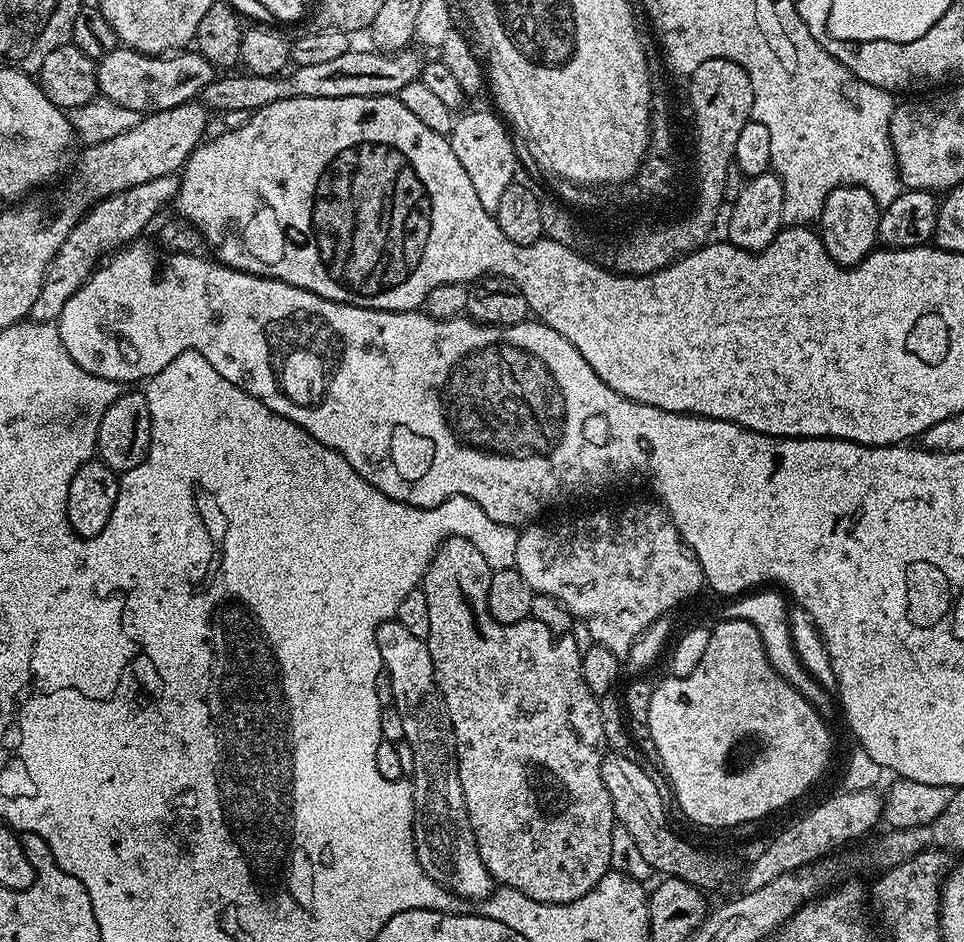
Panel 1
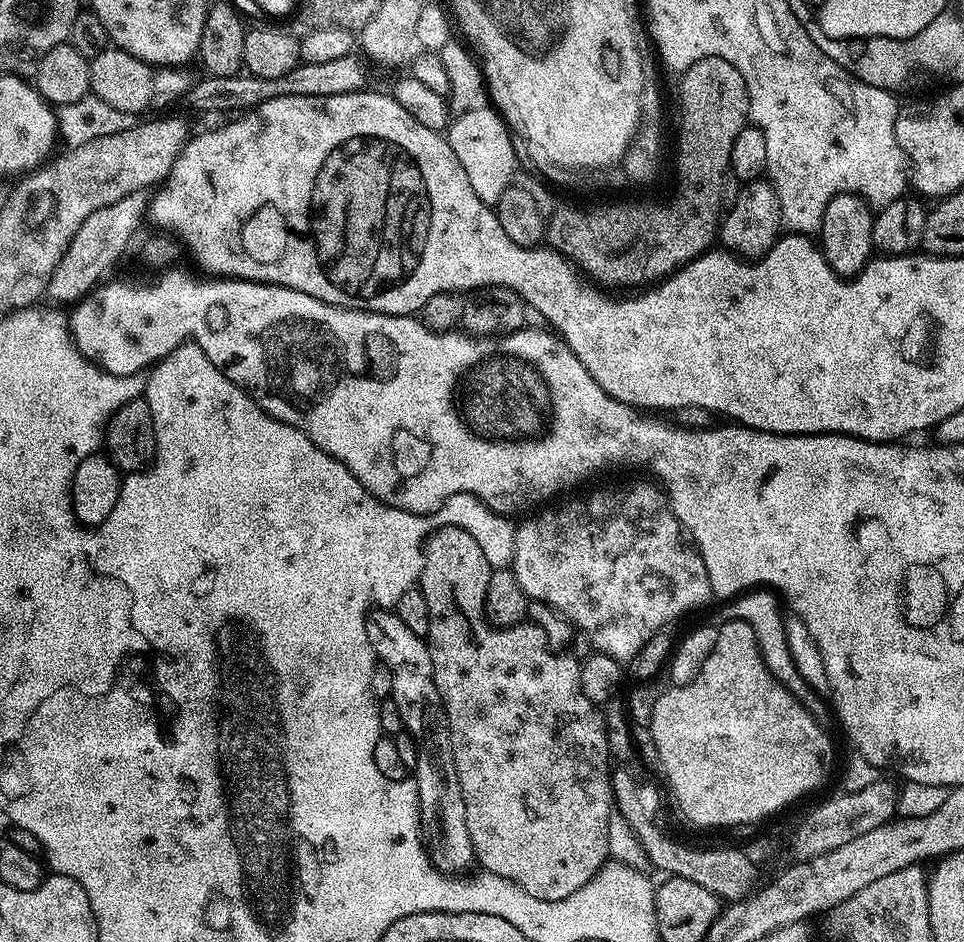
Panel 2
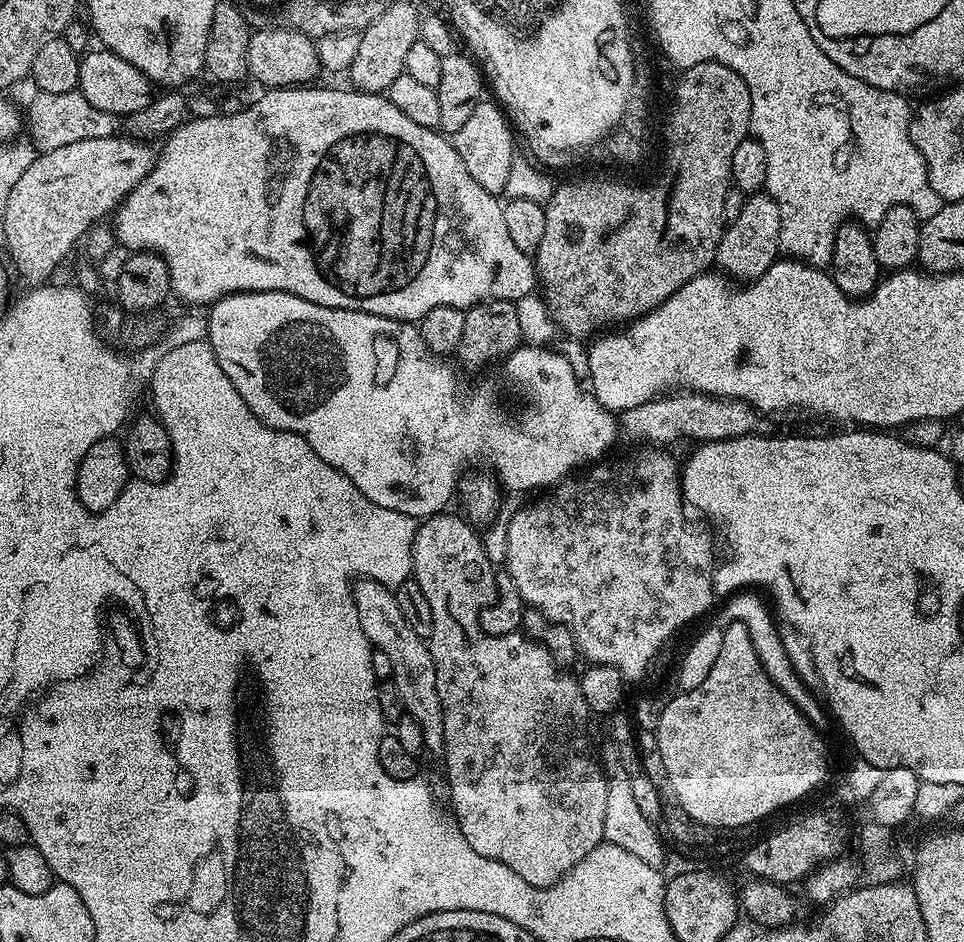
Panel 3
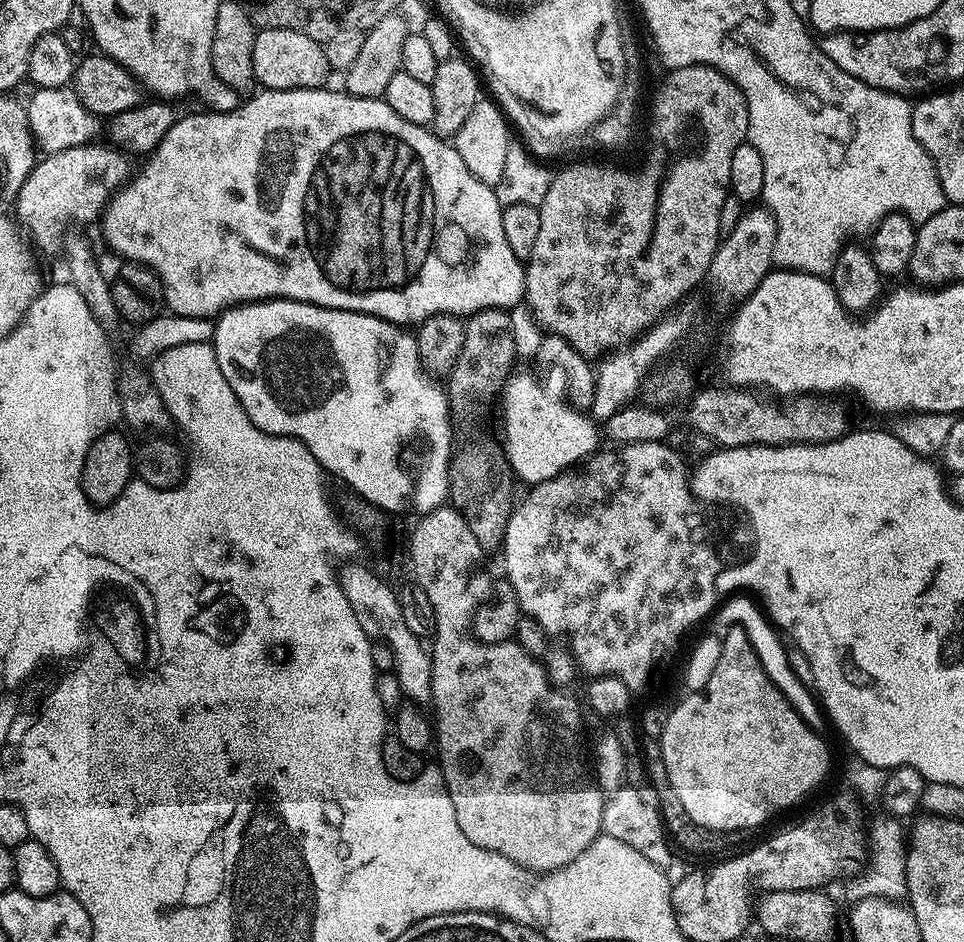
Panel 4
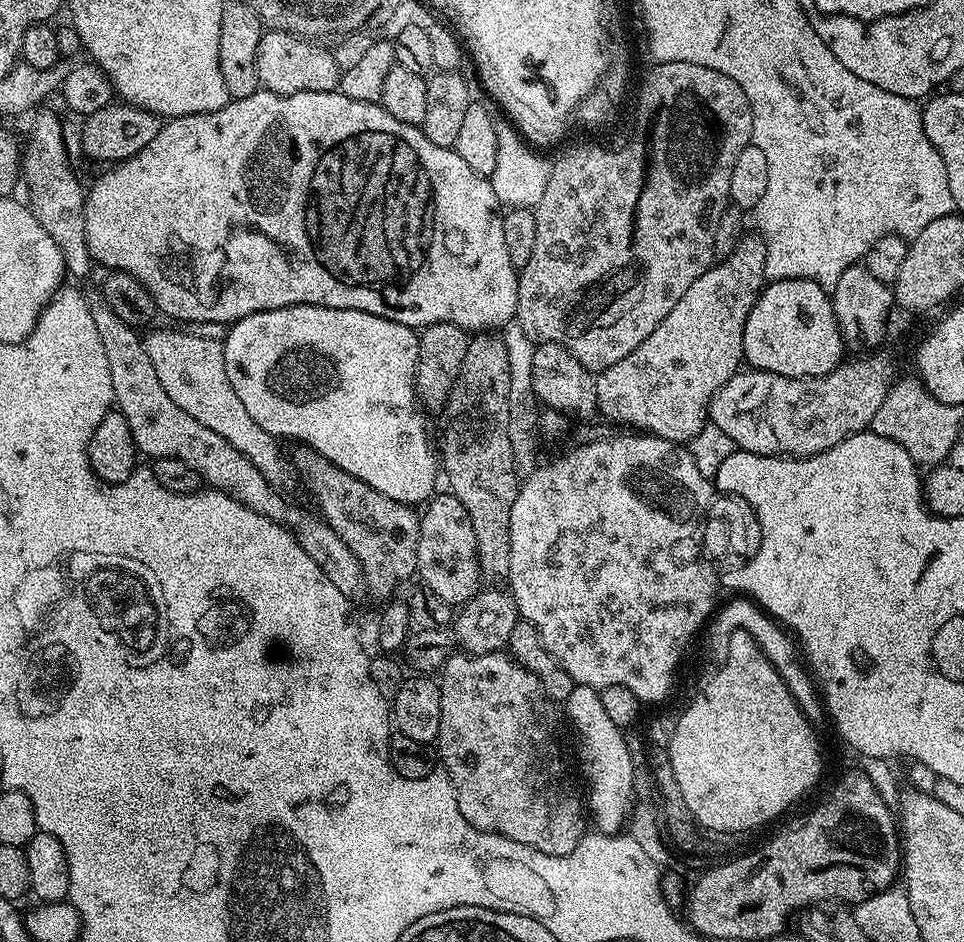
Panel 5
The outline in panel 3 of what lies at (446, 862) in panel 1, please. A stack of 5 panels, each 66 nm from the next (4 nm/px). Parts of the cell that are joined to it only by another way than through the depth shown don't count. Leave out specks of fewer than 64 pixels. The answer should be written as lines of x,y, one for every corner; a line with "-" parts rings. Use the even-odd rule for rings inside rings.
357,579
352,585
352,596
356,600
358,622
366,634
368,643
373,649
381,651
393,662
393,674
390,683
396,687
403,711
422,726
425,749
433,752
436,758
444,754
444,719
442,718
442,702
438,698
438,684
432,655
427,643
406,626
406,618
402,618
402,610
398,610
396,593
386,584
377,580

